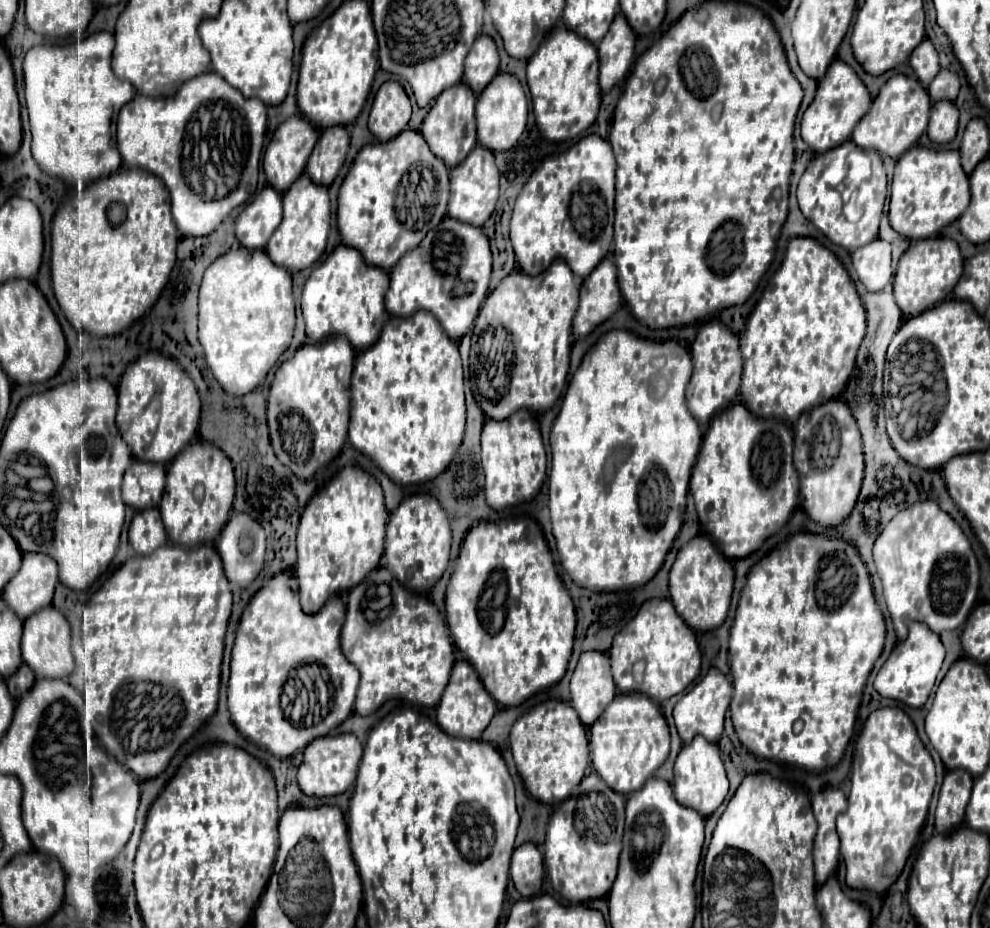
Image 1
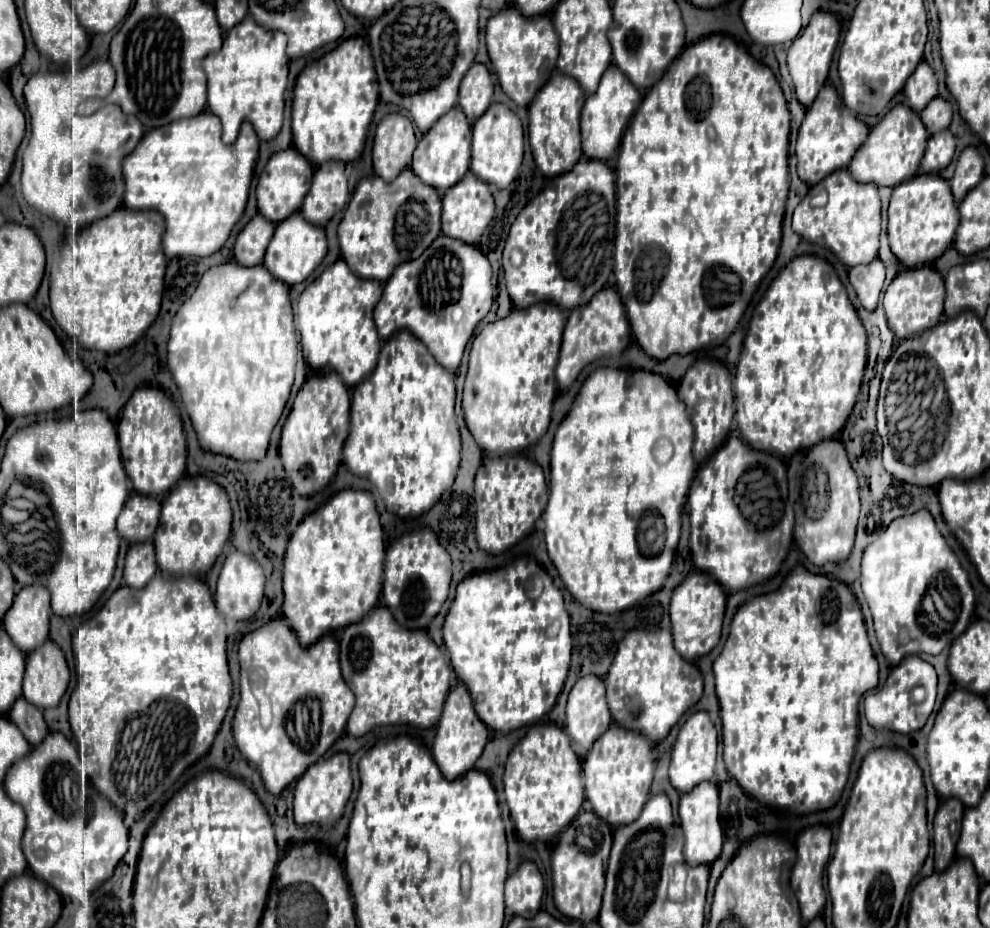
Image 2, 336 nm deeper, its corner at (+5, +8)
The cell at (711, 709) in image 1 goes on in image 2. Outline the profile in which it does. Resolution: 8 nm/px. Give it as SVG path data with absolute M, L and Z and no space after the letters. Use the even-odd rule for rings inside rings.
M706 712L692 714L678 732L674 752L672 752L672 762L670 762L670 782L680 794L690 792L694 786L698 786L704 780L714 780L716 746L718 746L716 728L708 718L708 714Z

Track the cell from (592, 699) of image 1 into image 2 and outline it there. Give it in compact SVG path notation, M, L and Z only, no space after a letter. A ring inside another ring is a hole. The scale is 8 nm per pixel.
M598 676L580 678L566 706L566 732L582 748L590 750L592 742L608 730L612 716L604 698L604 682Z

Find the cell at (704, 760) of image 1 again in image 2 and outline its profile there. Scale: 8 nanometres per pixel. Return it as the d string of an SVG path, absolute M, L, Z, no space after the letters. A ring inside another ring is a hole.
M712 782L698 784L692 792L680 798L680 826L684 830L684 858L690 866L706 864L710 866L714 860L720 858L722 852L722 826L720 826L720 812L718 812L718 786Z

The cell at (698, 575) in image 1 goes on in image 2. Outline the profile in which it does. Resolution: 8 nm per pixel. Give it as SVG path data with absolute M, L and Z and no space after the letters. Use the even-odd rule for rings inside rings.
M692 572L686 580L674 590L670 602L670 620L672 620L672 638L674 648L688 662L706 656L718 642L722 634L722 620L726 608L724 588L706 572Z

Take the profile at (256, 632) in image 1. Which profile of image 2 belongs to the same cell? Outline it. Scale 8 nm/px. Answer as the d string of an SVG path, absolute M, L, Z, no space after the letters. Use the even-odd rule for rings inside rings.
M274 618L268 624L264 624L260 630L246 634L238 648L238 660L240 660L240 704L236 708L236 716L232 722L234 740L236 740L240 754L248 760L248 764L258 768L266 790L270 794L280 794L288 784L292 784L296 778L300 778L300 774L304 774L304 770L308 770L308 766L316 764L324 756L324 752L344 734L346 720L354 706L354 694L352 694L352 690L348 690L348 686L340 674L340 662L338 662L338 650L336 650L334 636L326 634L316 644L302 648L298 644L296 634L290 630L290 626L286 624L284 618ZM306 698L314 698L322 704L320 722L310 724L306 728L306 740L296 740L296 744L294 744L290 740L290 736L286 734L284 720L286 720L288 710L298 700L306 700ZM310 738L316 738L314 746L310 746Z

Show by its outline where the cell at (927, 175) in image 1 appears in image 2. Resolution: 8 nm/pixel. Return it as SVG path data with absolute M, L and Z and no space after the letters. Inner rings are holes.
M918 174L892 190L888 208L888 240L894 256L904 268L934 264L952 244L958 226L958 206L950 192L950 182L934 174Z

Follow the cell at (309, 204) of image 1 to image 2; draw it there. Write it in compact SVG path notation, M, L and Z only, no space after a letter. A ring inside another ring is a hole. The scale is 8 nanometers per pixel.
M296 212L296 214L292 214L292 218L280 222L280 226L276 226L274 238L266 250L264 266L276 280L280 280L288 286L294 286L294 284L304 282L316 270L316 266L322 262L324 256L326 256L326 234L324 234L324 230L320 226L306 222L302 218L302 214Z

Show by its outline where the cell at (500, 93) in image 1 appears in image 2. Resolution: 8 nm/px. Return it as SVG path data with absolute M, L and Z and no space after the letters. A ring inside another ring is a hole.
M492 104L484 112L484 116L480 116L474 124L472 162L470 162L472 174L486 184L494 184L498 190L504 190L518 176L522 154L524 154L524 134L520 118L506 104Z

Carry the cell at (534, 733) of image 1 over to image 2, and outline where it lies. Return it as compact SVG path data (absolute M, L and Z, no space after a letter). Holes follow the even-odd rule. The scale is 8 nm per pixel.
M556 724L532 726L528 734L514 746L504 770L504 794L512 822L524 842L554 842L560 830L576 818L584 802L582 766L570 746L564 728Z

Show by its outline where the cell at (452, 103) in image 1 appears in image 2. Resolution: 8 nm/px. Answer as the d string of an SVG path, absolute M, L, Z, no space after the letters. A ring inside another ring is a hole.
M452 108L418 142L414 158L412 158L412 170L424 184L436 188L442 194L448 188L452 188L456 182L460 182L460 178L464 178L464 174L468 172L470 152L472 152L470 146L472 146L472 126L468 124L460 108Z

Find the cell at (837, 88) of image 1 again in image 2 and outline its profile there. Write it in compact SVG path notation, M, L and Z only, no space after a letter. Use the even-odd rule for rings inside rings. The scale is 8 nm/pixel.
M824 86L816 98L816 102L808 108L804 122L796 140L796 158L798 158L798 176L804 184L816 186L828 174L836 170L844 170L850 166L856 150L866 142L868 126L860 122L840 100L832 86Z

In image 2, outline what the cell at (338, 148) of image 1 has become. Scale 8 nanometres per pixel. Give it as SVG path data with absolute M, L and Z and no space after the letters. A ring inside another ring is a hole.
M328 162L316 168L312 188L302 204L302 216L314 226L326 226L350 198L342 162Z

